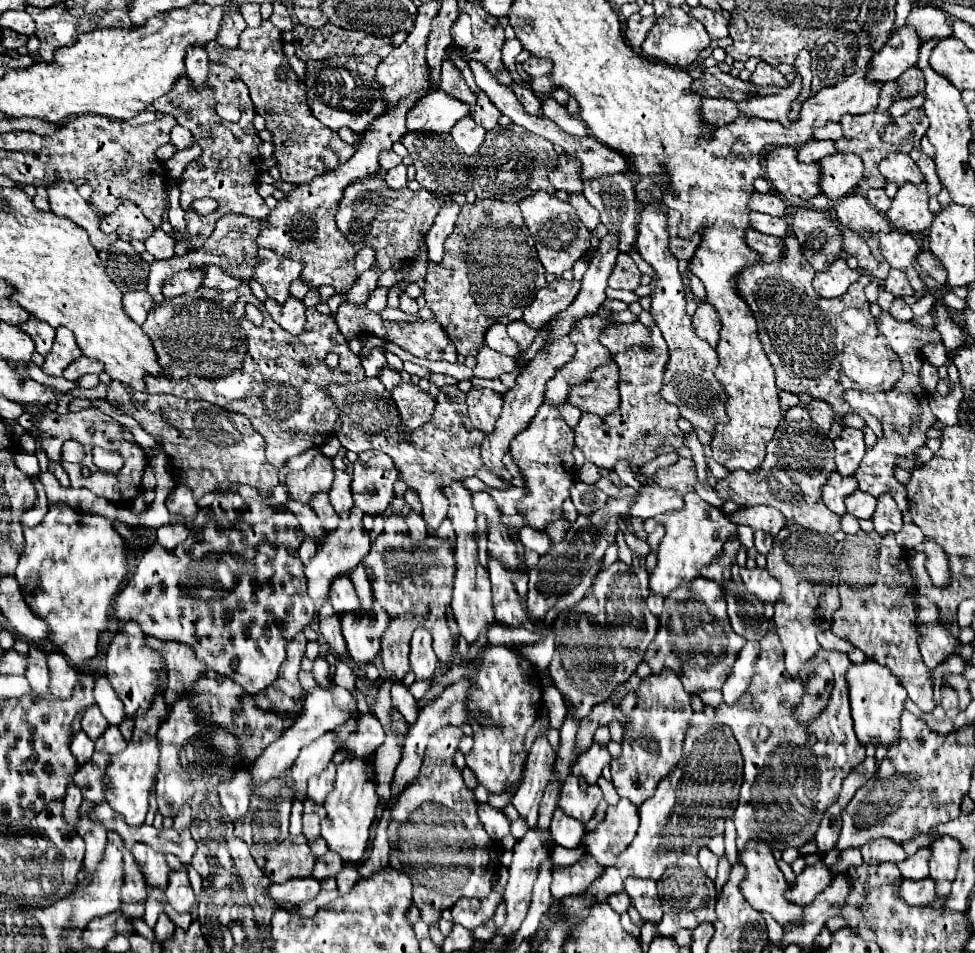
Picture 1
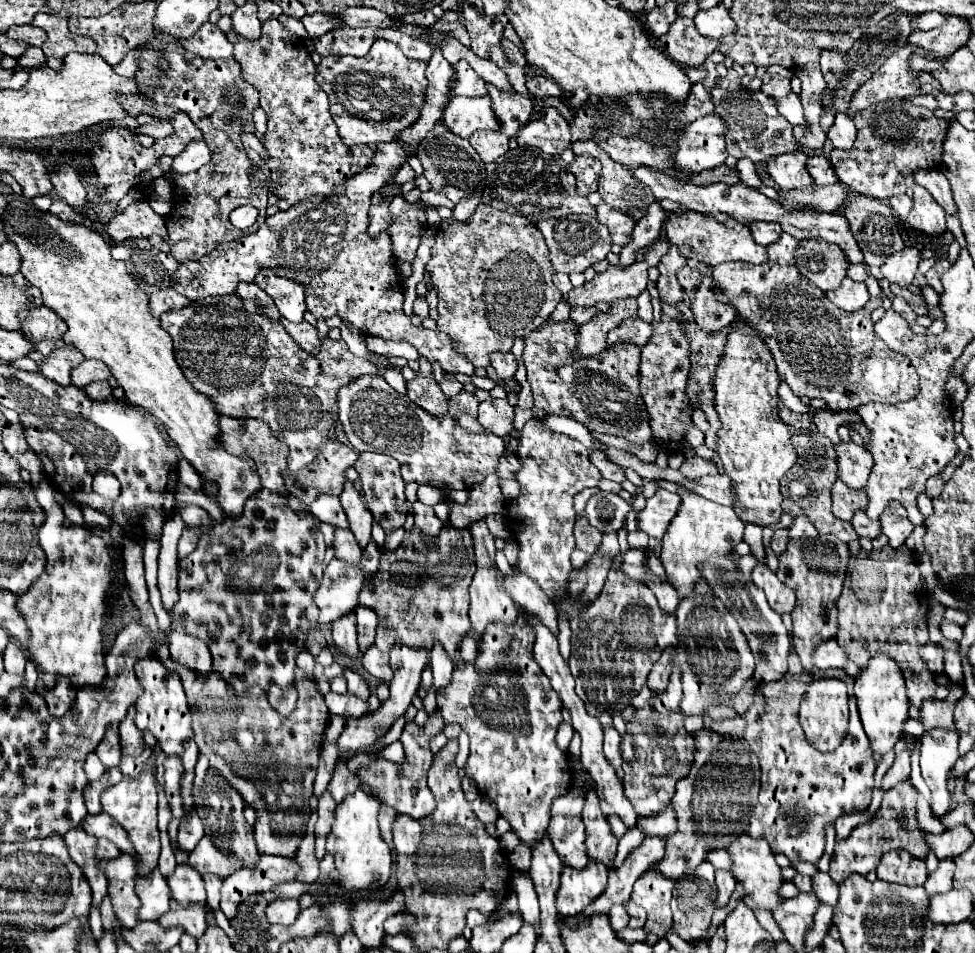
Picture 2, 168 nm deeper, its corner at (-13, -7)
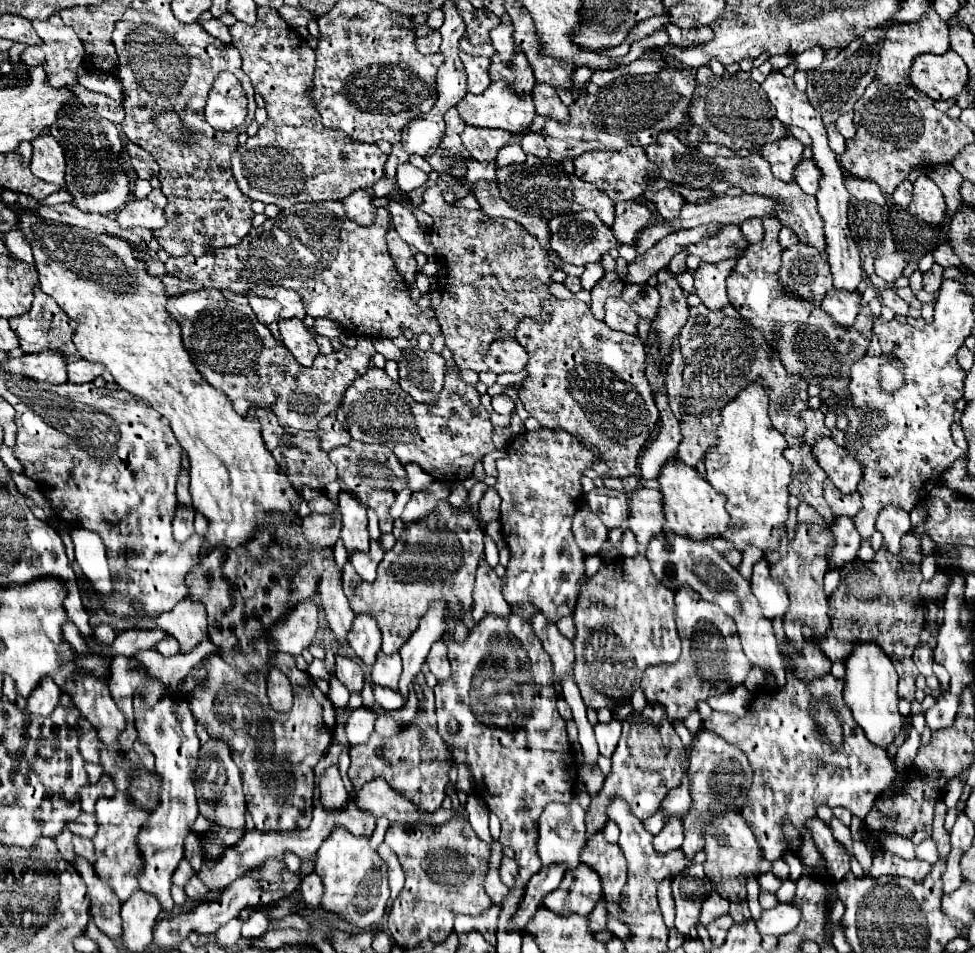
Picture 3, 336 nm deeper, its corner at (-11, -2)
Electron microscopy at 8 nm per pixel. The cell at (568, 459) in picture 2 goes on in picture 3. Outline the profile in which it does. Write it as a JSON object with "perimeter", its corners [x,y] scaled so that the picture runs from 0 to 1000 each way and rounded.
{"perimeter":[[[553,450],[549,454],[530,456],[524,465],[520,480],[510,482],[510,507],[506,513],[514,522],[514,555],[522,574],[524,587],[516,605],[516,626],[524,635],[524,641],[536,650],[547,650],[549,643],[557,643],[561,652],[571,654],[575,647],[586,645],[594,624],[594,612],[600,605],[600,582],[592,574],[586,557],[586,547],[592,536],[596,513],[596,494],[606,490],[610,480],[598,465],[594,465],[582,452]]]}

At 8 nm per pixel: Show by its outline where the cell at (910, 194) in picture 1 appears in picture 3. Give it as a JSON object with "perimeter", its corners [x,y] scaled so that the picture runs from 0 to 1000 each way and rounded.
{"perimeter":[[[945,184],[936,192],[936,209],[932,213],[932,221],[951,234],[965,234],[969,230],[971,215],[965,198],[955,186]]]}

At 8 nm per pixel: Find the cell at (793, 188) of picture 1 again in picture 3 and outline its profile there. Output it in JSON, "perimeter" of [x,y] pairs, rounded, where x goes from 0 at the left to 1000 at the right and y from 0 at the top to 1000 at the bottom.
{"perimeter":[[[813,142],[799,146],[799,150],[787,150],[781,154],[781,163],[791,171],[791,179],[801,190],[813,190],[813,177],[822,169],[824,152]]]}

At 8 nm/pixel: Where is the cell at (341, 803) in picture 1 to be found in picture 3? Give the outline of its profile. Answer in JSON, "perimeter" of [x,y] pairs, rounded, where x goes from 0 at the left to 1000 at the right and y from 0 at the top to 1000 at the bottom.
{"perimeter":[[[346,868],[339,878],[331,882],[325,895],[323,916],[329,920],[333,931],[329,943],[329,952],[333,956],[348,960],[348,964],[356,966],[368,977],[381,977],[389,971],[399,943],[397,906],[378,889],[376,878],[364,878],[358,872]]]}

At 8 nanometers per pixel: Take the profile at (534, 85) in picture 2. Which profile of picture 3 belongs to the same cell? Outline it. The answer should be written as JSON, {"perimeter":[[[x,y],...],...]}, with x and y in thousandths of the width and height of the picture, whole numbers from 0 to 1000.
{"perimeter":[[[551,87],[547,91],[547,106],[551,112],[551,121],[557,121],[561,125],[569,125],[571,129],[582,129],[584,127],[584,114],[575,108],[569,91]]]}

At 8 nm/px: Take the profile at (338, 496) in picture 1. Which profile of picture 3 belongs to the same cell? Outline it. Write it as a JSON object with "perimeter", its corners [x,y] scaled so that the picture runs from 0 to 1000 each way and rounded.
{"perimeter":[[[348,517],[348,536],[352,540],[350,568],[358,582],[366,578],[376,578],[378,559],[376,559],[376,534],[358,517]]]}

